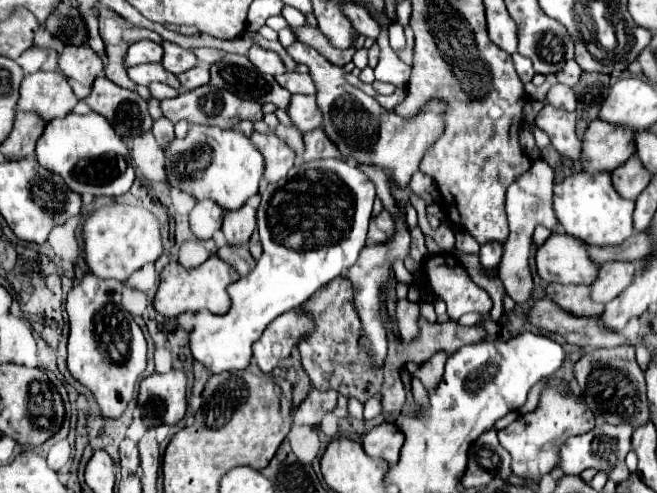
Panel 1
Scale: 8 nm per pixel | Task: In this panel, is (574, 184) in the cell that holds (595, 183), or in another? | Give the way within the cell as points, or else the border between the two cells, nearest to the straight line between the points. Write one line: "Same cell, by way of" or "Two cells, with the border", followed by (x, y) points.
Same cell, by way of (586, 191)

